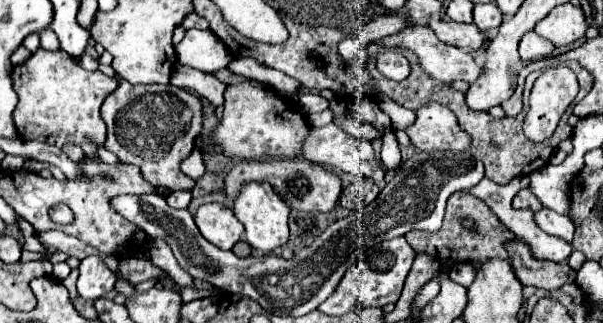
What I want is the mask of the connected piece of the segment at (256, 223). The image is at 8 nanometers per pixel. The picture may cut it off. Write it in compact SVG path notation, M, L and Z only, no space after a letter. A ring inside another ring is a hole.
M249 181L243 183L235 205L233 205L235 217L245 225L245 239L247 243L261 251L261 253L271 253L277 247L283 247L289 239L289 227L287 227L287 217L289 217L289 207L287 203L273 191L273 187L265 181Z

